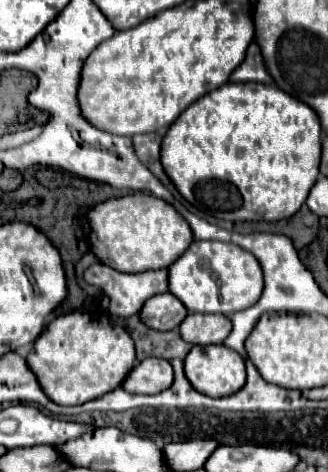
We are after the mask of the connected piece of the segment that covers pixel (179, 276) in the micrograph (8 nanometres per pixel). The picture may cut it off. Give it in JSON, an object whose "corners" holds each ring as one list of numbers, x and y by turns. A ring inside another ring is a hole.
{"corners":[[194,241,188,251,168,269,170,293,192,313,230,315,258,303,264,289,264,275,258,259,232,243]]}

